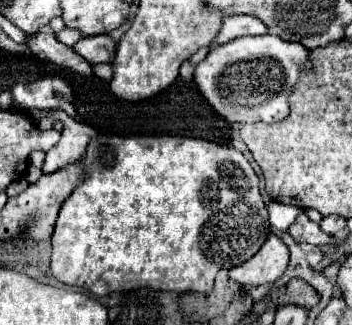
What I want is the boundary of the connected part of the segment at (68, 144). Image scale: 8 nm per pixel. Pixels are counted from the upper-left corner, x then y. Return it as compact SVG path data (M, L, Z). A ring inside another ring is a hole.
M55 109L52 113L54 113L58 121L62 121L64 131L62 131L60 143L46 153L46 161L44 161L44 165L42 165L42 171L44 171L44 173L54 173L56 169L66 167L68 163L78 161L78 159L84 155L86 145L88 145L94 137L100 135L100 131L96 131L94 127L90 127L90 125L86 125L86 123L74 121L74 119L68 117L62 109Z

